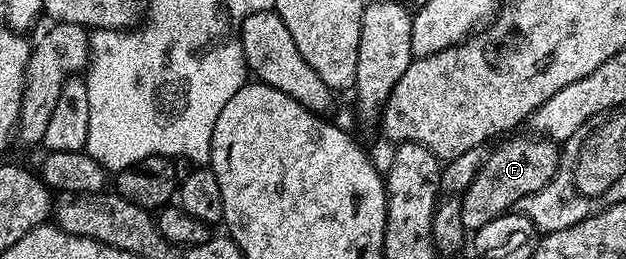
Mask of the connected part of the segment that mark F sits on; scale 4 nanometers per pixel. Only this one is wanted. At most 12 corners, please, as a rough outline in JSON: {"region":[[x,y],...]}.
{"region":[[542,137],[488,154],[462,192],[474,233],[556,178],[559,151]]}

